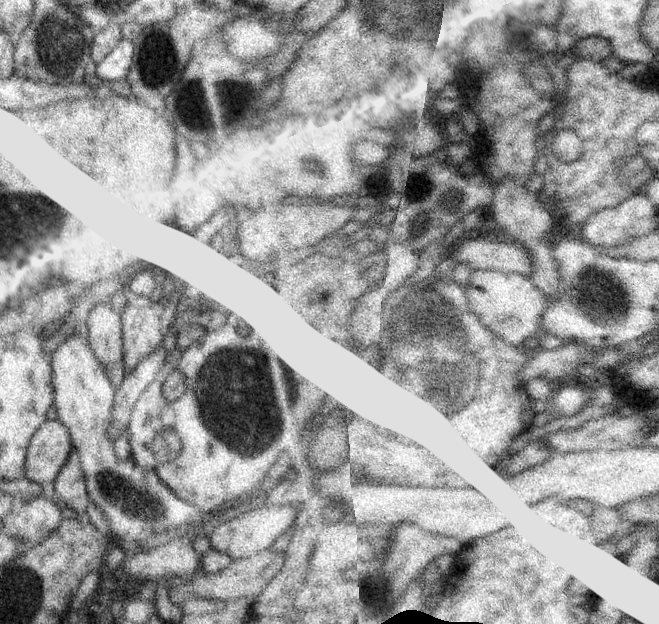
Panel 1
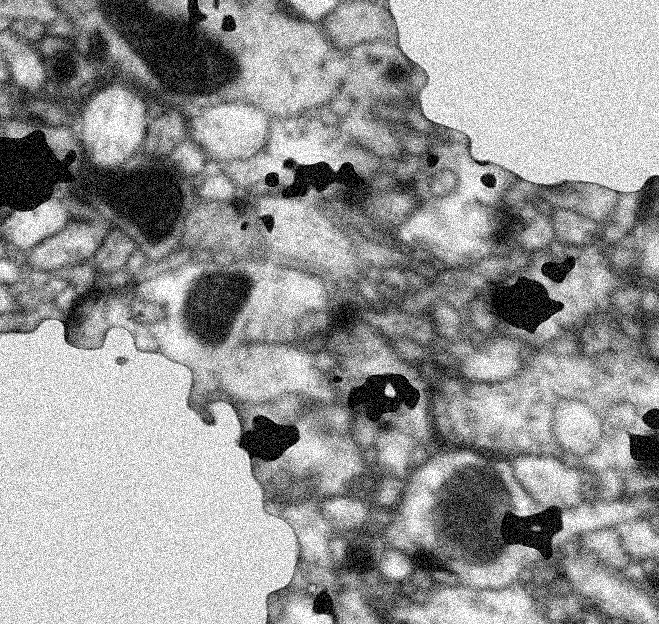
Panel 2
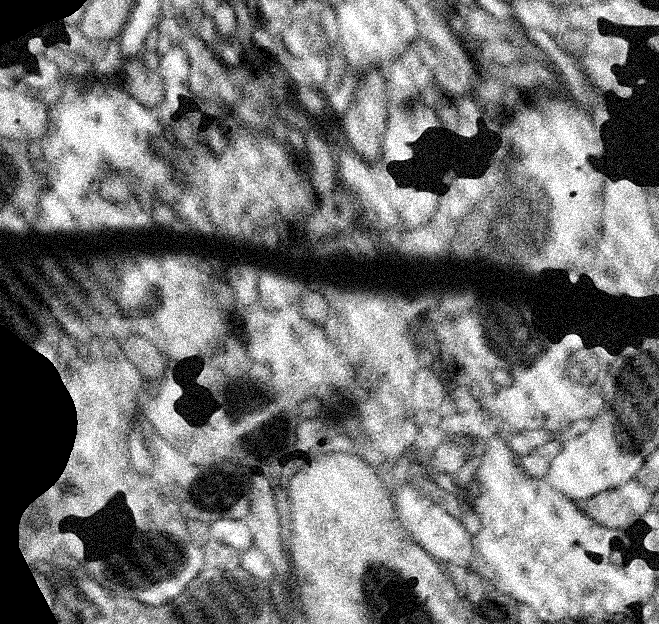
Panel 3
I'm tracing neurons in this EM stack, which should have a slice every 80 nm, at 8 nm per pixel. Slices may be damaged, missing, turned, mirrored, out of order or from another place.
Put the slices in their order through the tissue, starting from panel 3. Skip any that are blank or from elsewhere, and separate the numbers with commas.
3, 1, 2

